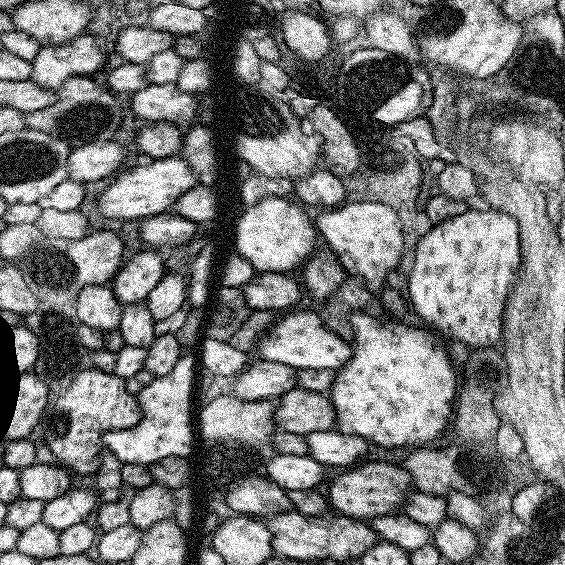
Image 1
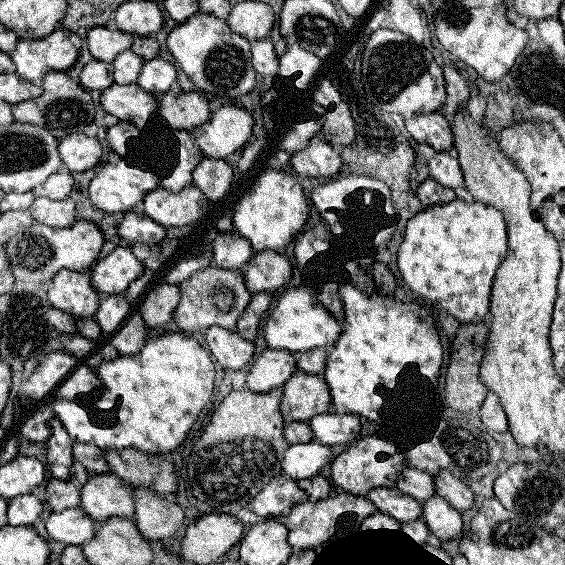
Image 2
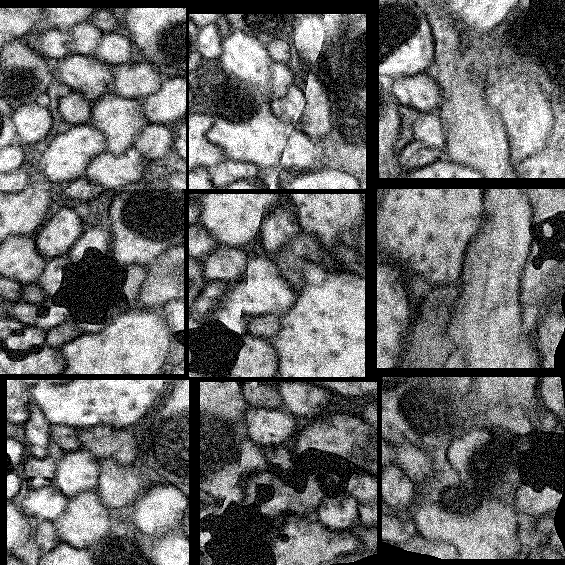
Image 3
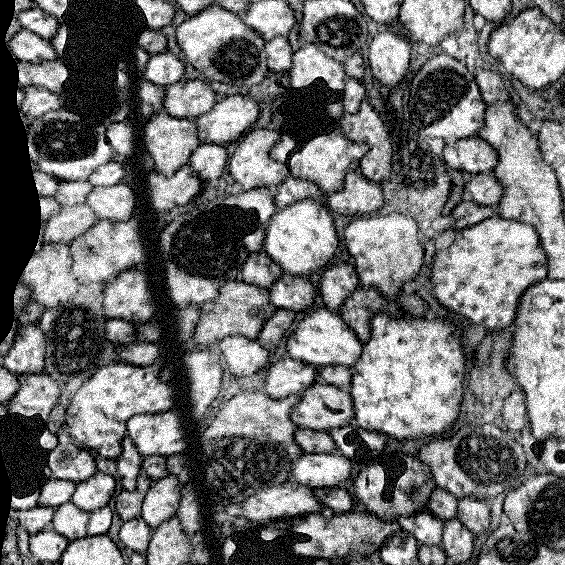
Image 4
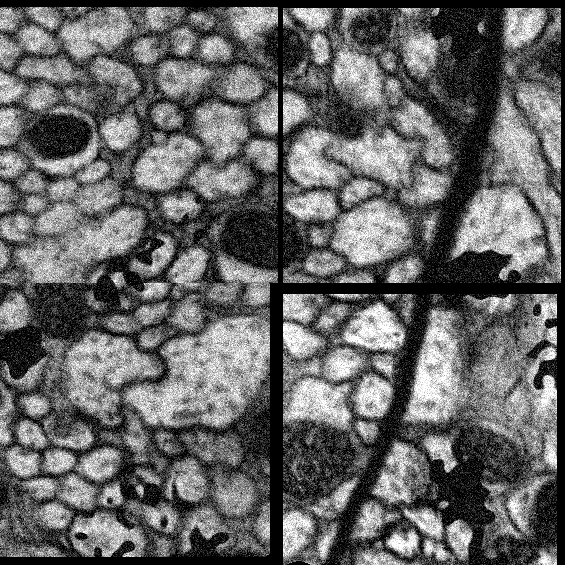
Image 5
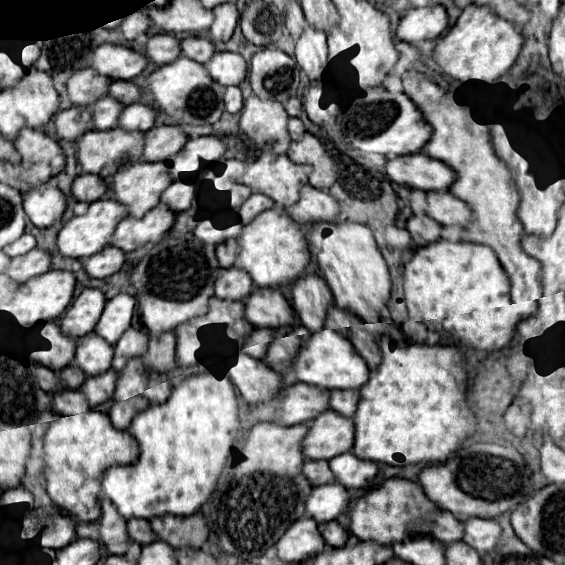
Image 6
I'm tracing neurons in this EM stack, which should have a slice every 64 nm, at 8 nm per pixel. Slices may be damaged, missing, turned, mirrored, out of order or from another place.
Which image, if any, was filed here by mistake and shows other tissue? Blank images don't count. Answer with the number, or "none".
none

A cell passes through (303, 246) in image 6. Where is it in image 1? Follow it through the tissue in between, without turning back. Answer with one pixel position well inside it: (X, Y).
(274, 237)

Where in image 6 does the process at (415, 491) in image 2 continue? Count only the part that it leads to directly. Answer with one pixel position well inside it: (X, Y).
(448, 530)

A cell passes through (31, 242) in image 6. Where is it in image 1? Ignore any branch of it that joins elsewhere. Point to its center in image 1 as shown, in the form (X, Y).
(66, 198)

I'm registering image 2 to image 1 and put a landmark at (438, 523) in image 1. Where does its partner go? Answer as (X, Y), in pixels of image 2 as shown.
(425, 497)

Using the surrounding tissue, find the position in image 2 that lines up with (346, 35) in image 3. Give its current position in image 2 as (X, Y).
(365, 49)

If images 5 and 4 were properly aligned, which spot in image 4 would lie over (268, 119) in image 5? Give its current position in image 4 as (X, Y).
(219, 128)

